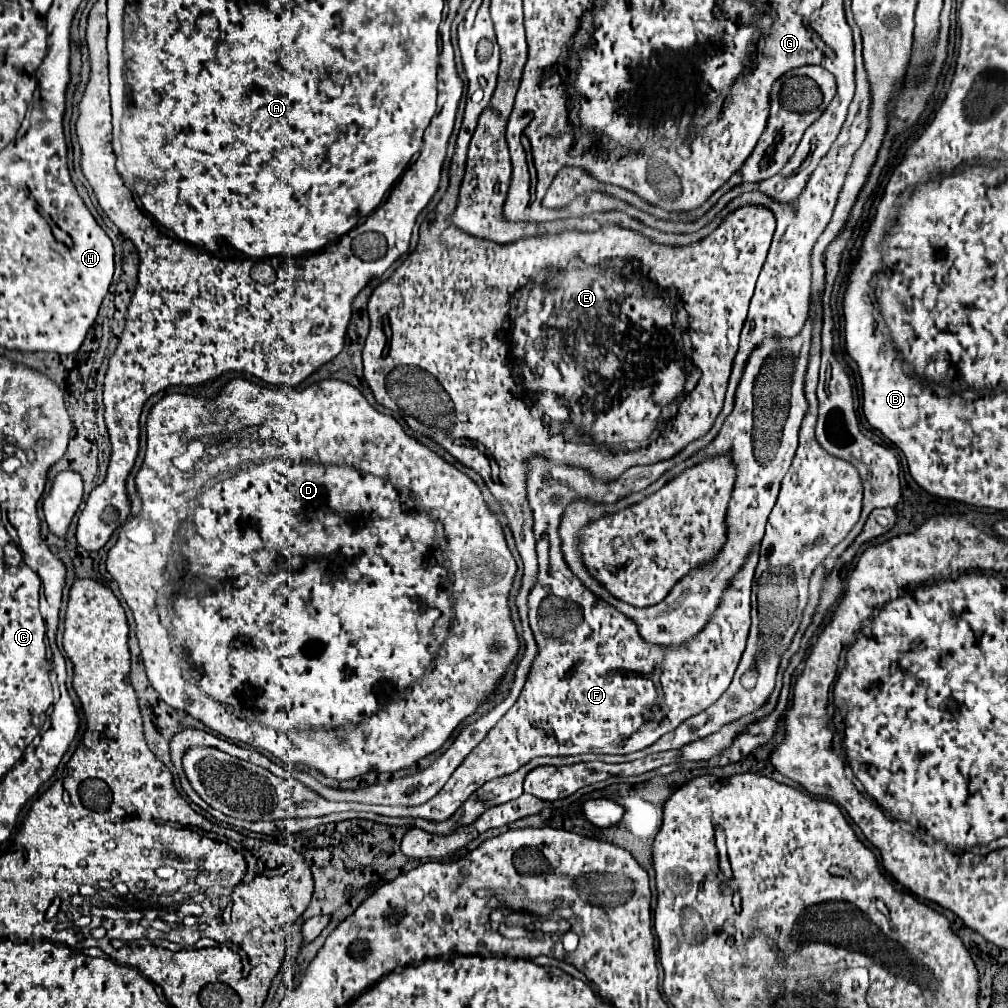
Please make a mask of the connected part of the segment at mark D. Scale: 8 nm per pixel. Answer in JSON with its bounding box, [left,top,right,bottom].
[107,378,521,780]

